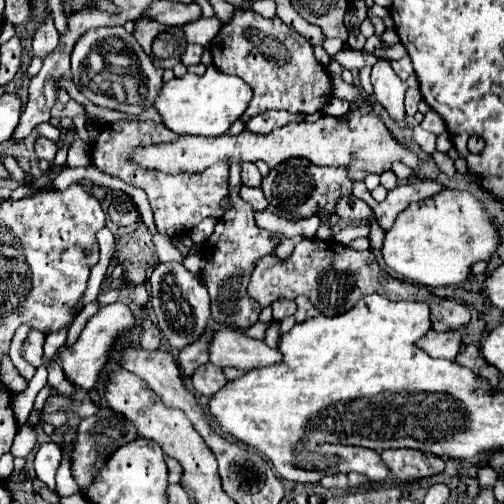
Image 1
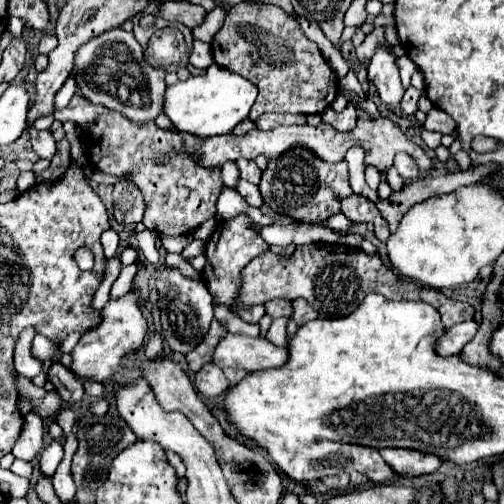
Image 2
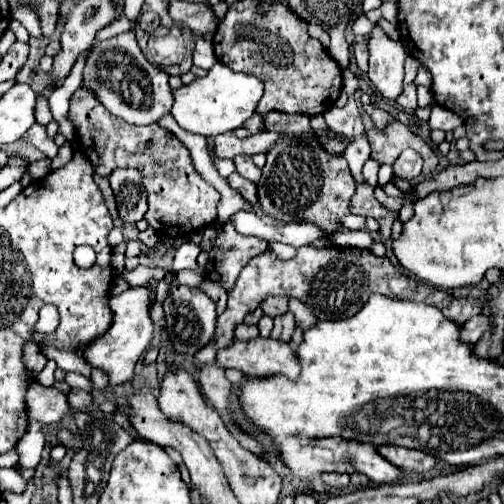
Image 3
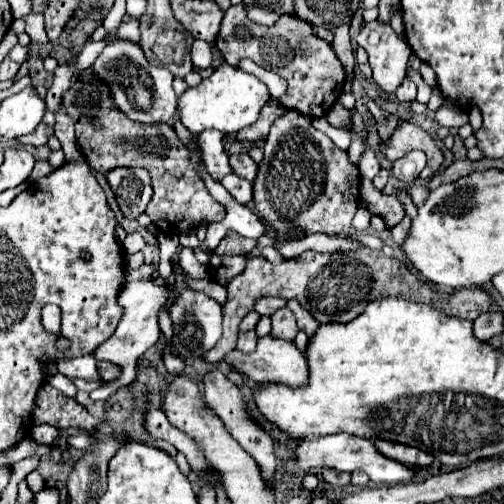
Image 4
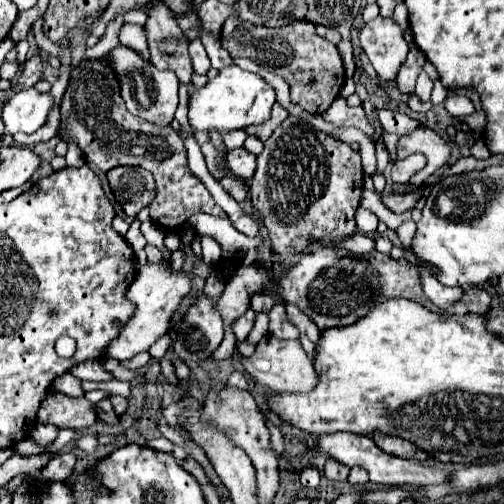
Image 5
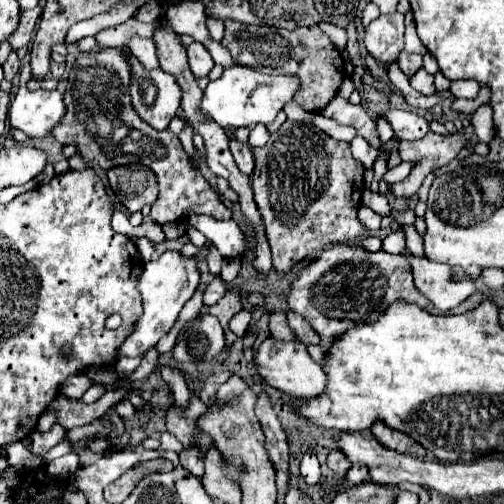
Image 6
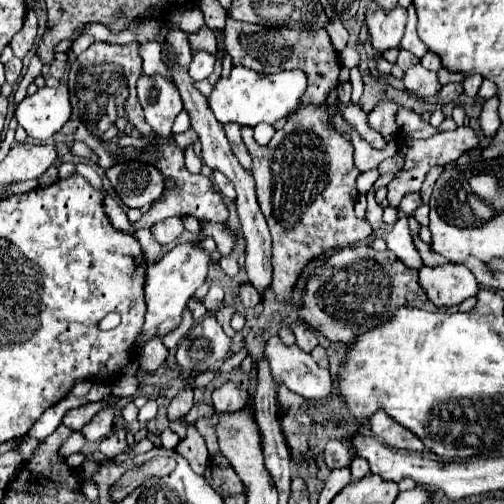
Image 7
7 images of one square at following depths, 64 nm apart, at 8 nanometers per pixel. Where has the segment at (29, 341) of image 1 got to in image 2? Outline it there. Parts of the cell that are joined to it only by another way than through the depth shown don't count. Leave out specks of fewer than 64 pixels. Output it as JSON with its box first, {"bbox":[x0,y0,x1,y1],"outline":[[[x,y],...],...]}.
{"bbox":[32,334,56,360],"outline":[[[36,334],[34,340],[32,340],[32,356],[36,360],[46,360],[46,358],[54,358],[56,356],[56,348],[52,344],[52,340],[48,340],[46,336],[42,334]]]}

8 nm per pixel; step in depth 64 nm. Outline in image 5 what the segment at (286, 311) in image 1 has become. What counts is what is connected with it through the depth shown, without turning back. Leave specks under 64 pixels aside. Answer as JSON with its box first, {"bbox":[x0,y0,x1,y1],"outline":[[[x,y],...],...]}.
{"bbox":[252,294,276,312],"outline":[[[254,294],[252,296],[252,310],[254,312],[268,312],[274,304],[276,304],[276,300],[270,294]]]}

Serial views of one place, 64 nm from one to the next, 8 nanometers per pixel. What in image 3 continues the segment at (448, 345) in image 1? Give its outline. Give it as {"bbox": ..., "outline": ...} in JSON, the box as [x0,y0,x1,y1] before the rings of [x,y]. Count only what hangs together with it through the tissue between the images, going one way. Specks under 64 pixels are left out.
{"bbox":[460,314,490,344],"outline":[[[480,314],[480,316],[474,316],[470,320],[466,320],[462,326],[460,326],[460,340],[466,342],[466,344],[474,344],[480,340],[480,336],[490,328],[490,316],[486,314]]]}

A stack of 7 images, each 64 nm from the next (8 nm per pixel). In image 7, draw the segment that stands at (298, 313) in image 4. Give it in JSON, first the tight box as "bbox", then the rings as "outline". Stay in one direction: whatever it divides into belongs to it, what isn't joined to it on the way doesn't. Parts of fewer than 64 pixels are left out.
{"bbox":[290,322,318,352],"outline":[[[294,322],[290,328],[292,328],[294,336],[296,336],[296,344],[298,344],[304,352],[312,352],[312,348],[318,346],[318,338],[316,338],[316,334],[314,334],[310,328],[306,328],[304,324]]]}

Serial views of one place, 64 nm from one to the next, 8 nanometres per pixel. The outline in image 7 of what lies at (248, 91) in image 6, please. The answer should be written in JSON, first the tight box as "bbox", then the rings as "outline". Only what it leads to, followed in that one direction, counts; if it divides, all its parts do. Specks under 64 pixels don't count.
{"bbox":[208,66,306,126],"outline":[[[234,66],[228,78],[220,78],[214,84],[208,96],[208,106],[220,124],[228,122],[236,122],[240,126],[256,126],[260,122],[274,124],[278,118],[288,116],[290,110],[300,106],[304,90],[306,90],[306,74],[302,70],[258,76],[254,70]]]}

